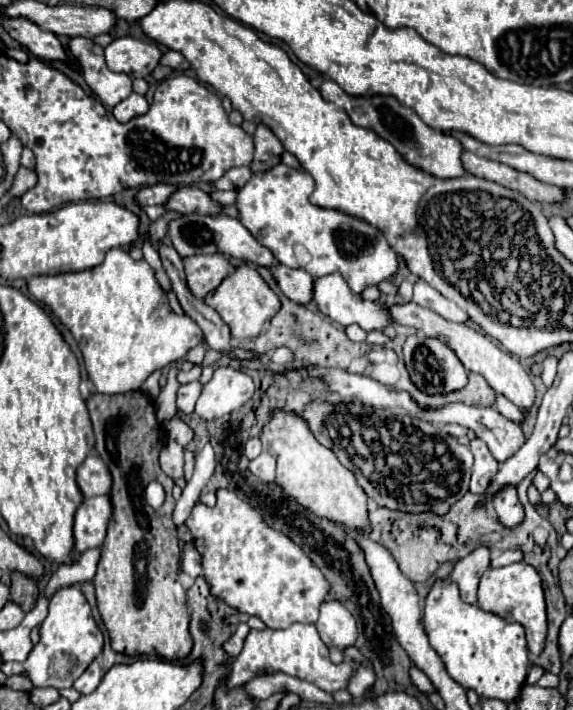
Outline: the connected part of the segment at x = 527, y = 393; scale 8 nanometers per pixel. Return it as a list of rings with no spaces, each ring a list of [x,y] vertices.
[[[406,303],[406,305],[392,305],[390,307],[392,319],[394,323],[406,325],[406,327],[414,327],[416,331],[422,331],[426,337],[434,337],[440,339],[442,343],[446,343],[462,361],[462,365],[466,367],[466,371],[478,373],[482,375],[490,387],[498,393],[502,393],[506,399],[510,399],[514,405],[518,405],[520,409],[530,409],[534,403],[534,385],[532,379],[528,375],[528,371],[524,371],[524,367],[520,365],[520,361],[508,353],[502,353],[492,341],[490,337],[486,337],[484,333],[468,327],[468,325],[460,325],[460,323],[452,323],[446,321],[444,317],[436,315],[430,309],[424,309],[416,303]]]

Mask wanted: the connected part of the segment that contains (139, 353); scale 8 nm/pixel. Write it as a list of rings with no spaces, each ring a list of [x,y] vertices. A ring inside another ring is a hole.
[[[110,249],[100,265],[86,271],[32,277],[28,281],[28,291],[36,301],[48,305],[54,315],[72,331],[84,355],[88,377],[98,393],[116,395],[136,391],[150,373],[180,361],[188,349],[202,341],[200,327],[188,315],[176,315],[170,309],[168,299],[164,297],[164,291],[158,285],[150,265],[146,261],[134,261],[126,249]]]

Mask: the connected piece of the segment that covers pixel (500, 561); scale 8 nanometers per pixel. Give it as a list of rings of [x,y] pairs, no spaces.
[[[508,549],[508,551],[504,551],[500,557],[496,557],[496,559],[492,559],[492,567],[500,567],[500,565],[510,565],[510,563],[516,563],[516,561],[522,561],[524,559],[524,555],[522,555],[522,551],[520,549]]]

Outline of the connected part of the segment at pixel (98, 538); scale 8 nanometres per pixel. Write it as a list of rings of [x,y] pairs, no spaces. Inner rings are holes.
[[[90,497],[78,507],[74,515],[74,553],[84,553],[104,543],[106,525],[112,515],[110,497]]]

